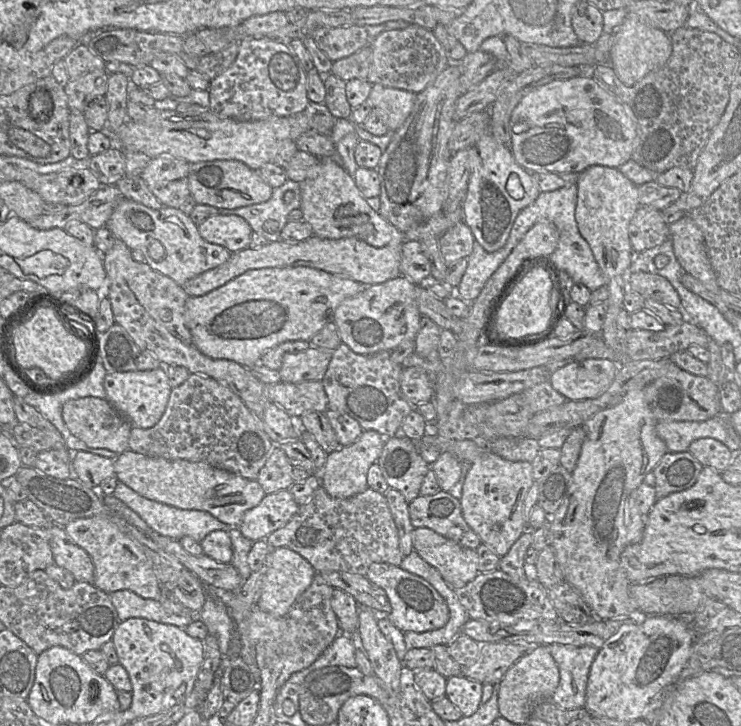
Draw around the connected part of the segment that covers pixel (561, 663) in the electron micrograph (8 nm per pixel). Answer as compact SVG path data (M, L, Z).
M545 645L555 660L560 675L557 689L551 695L564 710L583 708L591 665L598 650L592 646Z

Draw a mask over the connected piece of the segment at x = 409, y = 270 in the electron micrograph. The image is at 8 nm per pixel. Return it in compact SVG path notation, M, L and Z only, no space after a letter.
M405 240L401 247L401 272L415 285L430 280L431 266L420 241Z

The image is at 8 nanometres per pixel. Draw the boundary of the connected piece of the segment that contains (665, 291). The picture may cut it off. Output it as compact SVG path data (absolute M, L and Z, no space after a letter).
M642 271L635 272L629 276L629 285L632 292L645 299L653 299L670 308L681 308L679 294L665 277Z

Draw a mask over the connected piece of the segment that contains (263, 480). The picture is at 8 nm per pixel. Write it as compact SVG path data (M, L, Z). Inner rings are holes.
M275 446L256 481L266 494L287 490L294 483L293 467L285 452Z

